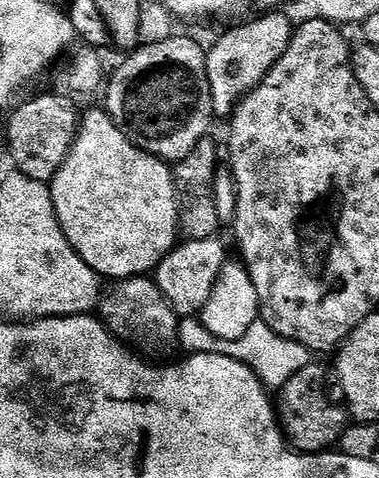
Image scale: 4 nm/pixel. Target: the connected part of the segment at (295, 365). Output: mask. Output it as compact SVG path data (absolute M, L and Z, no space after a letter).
M183 317L179 320L178 346L184 347L184 352L193 355L233 357L255 370L263 380L264 387L268 389L283 387L285 381L289 381L289 377L293 377L293 373L298 373L301 369L305 369L305 365L313 362L313 352L308 347L297 341L289 341L285 337L281 337L281 333L273 333L273 329L269 329L269 325L262 321L249 325L245 337L237 337L237 341L225 341L213 337L213 333L209 333L209 329L205 329L202 318Z

